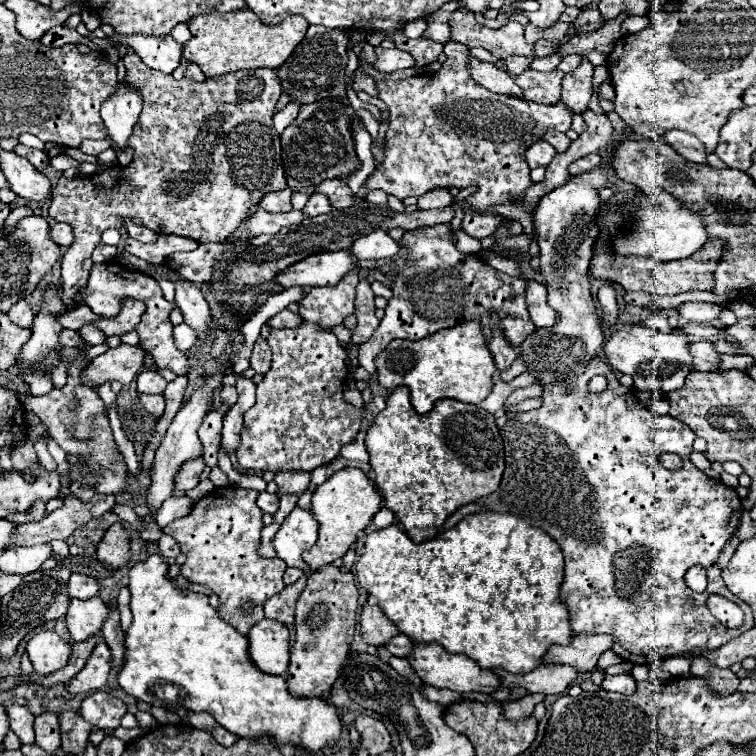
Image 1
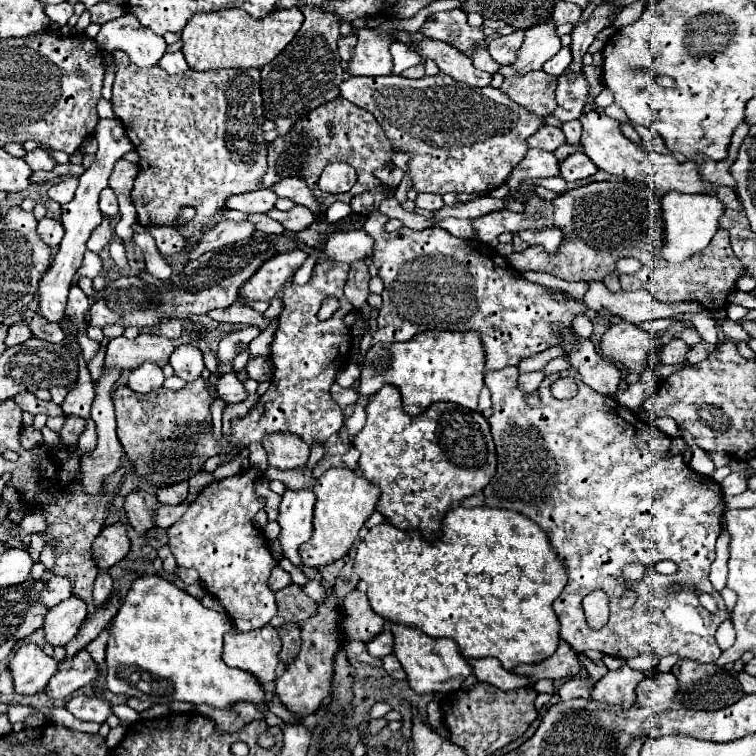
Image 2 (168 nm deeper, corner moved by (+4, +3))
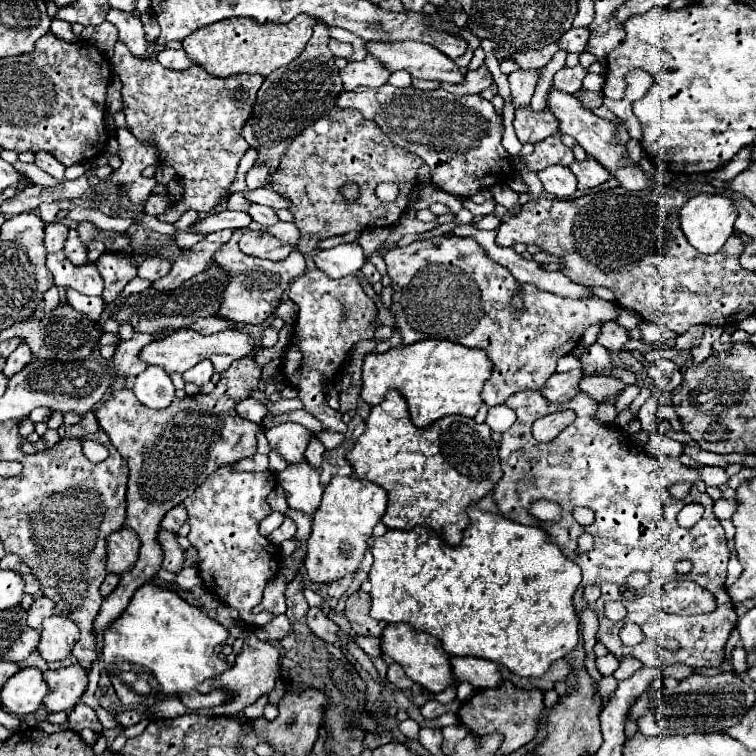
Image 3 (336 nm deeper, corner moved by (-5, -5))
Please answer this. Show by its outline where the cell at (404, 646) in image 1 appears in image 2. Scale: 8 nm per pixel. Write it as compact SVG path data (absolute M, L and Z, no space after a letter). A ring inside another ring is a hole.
M386 625L380 635L376 635L374 639L370 639L370 641L366 643L366 651L368 651L372 657L384 657L384 655L392 653L392 645L394 645L392 633L390 633L390 627Z

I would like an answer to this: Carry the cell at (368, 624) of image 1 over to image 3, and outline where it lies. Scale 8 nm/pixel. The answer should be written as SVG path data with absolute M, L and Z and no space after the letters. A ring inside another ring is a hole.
M355 591L353 595L349 595L347 605L345 605L345 617L351 623L351 629L355 635L367 635L367 637L381 637L383 629L385 629L385 621L375 621L369 615L369 607L371 607L371 597L369 593Z

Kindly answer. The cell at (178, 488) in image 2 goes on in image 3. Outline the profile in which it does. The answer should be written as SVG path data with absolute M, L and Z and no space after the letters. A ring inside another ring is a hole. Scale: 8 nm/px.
M181 503L181 505L173 507L173 509L163 517L161 527L167 529L167 531L171 531L171 533L177 533L179 527L185 523L185 519L187 519L187 509L185 509L185 505Z

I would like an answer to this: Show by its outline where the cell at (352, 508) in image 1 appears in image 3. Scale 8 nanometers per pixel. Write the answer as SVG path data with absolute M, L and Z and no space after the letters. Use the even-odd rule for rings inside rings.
M333 477L325 487L321 507L313 517L311 535L307 539L307 555L303 565L309 579L317 583L331 583L347 573L355 573L363 561L373 527L381 521L385 509L387 493L379 485L357 477Z

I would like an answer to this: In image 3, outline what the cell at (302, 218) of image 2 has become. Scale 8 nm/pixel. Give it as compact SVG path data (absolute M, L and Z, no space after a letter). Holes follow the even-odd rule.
M251 205L247 213L253 217L253 221L257 221L261 225L275 225L275 223L279 223L279 217L277 217L275 209L271 209L267 205Z

